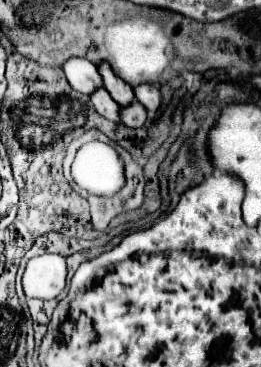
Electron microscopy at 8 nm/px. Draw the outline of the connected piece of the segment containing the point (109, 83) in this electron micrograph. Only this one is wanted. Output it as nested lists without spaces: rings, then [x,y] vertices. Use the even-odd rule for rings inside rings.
[[[100,62],[100,64],[98,64],[98,74],[102,76],[104,88],[108,90],[108,94],[110,94],[118,104],[134,102],[132,86],[128,86],[122,78],[118,78],[118,76],[112,72],[112,68],[108,66],[108,62]]]

